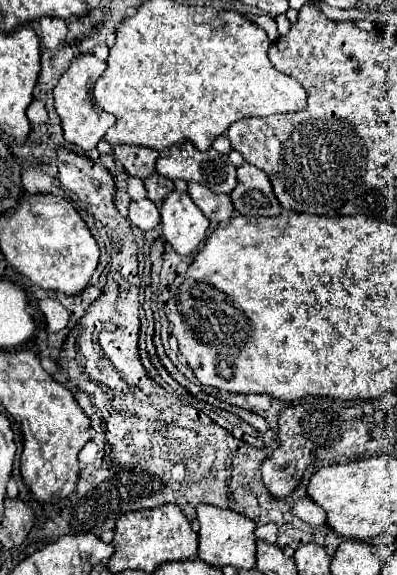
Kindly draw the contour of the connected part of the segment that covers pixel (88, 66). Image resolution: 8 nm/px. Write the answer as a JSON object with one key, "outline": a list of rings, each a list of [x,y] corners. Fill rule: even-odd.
{"outline":[[[79,55],[77,59],[71,61],[69,69],[63,73],[59,79],[57,87],[53,89],[53,99],[55,99],[55,109],[57,115],[61,117],[61,127],[63,127],[63,137],[67,143],[73,143],[81,147],[83,151],[95,149],[97,143],[103,139],[107,129],[115,123],[113,115],[97,109],[95,99],[93,99],[93,85],[99,79],[99,75],[107,69],[107,63],[99,61],[95,55]]]}

